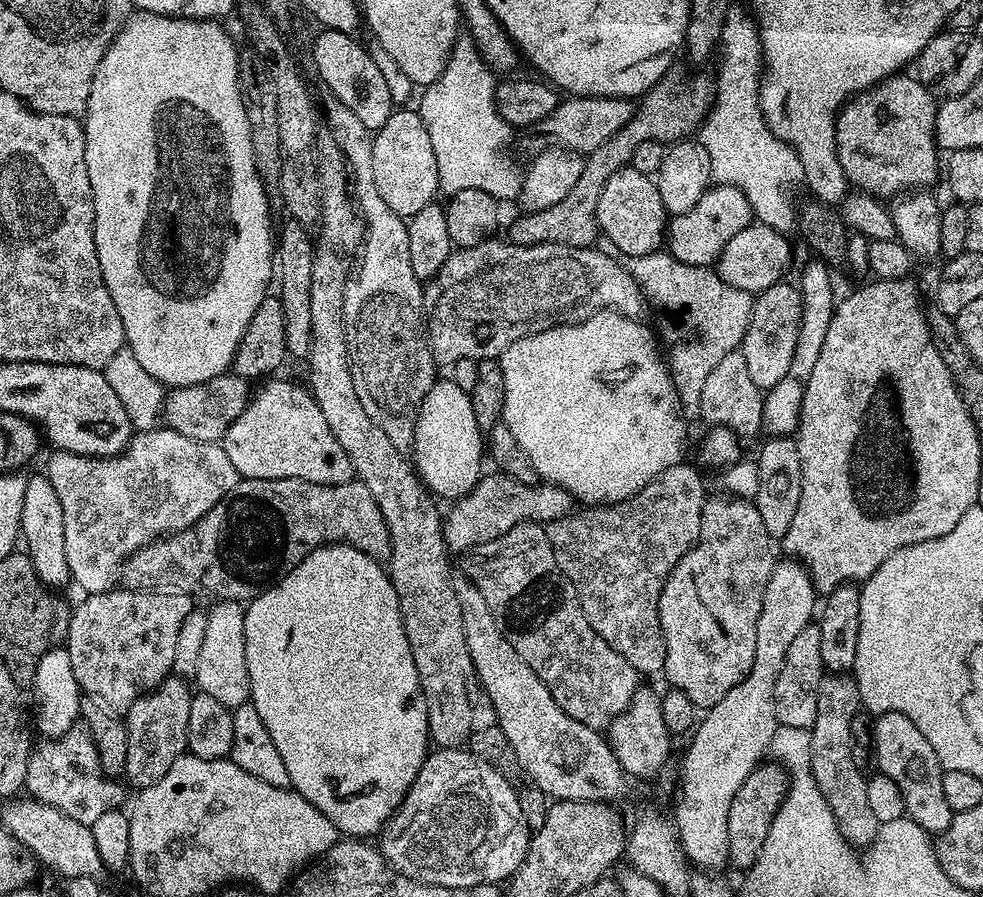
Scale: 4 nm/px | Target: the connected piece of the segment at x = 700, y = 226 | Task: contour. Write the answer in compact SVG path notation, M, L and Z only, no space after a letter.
M717 183L706 190L702 198L686 214L671 217L666 225L666 251L678 262L690 266L708 266L719 257L720 252L738 234L738 230L753 223L750 202L742 190L733 185Z

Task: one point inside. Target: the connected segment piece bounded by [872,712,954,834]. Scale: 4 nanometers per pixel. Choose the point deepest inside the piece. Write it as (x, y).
(900, 750)

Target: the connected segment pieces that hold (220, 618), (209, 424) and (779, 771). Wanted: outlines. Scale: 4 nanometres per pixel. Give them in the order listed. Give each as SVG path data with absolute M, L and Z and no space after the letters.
M216 600L213 608L207 609L206 635L202 651L198 653L198 670L194 677L197 689L210 694L226 709L234 710L249 703L250 674L246 670L246 626L244 625L245 605L239 600Z
M225 374L218 378L210 378L210 382L171 389L164 398L162 420L178 434L186 434L186 438L210 444L224 437L234 418L242 414L242 410L249 402L249 381L235 374Z
M764 762L742 782L742 786L738 786L738 794L734 794L734 802L730 802L730 818L726 818L728 864L731 867L750 870L758 854L762 854L762 842L766 842L766 834L770 834L770 822L774 822L774 814L778 814L788 793L788 777L779 764Z

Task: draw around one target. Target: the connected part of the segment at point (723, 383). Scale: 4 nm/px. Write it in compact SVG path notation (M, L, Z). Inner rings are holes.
M737 350L716 360L714 370L706 374L706 382L700 391L699 419L705 420L705 425L718 428L729 428L741 438L758 433L764 426L765 393L754 386L754 378L750 378L750 369L746 366L743 351Z

